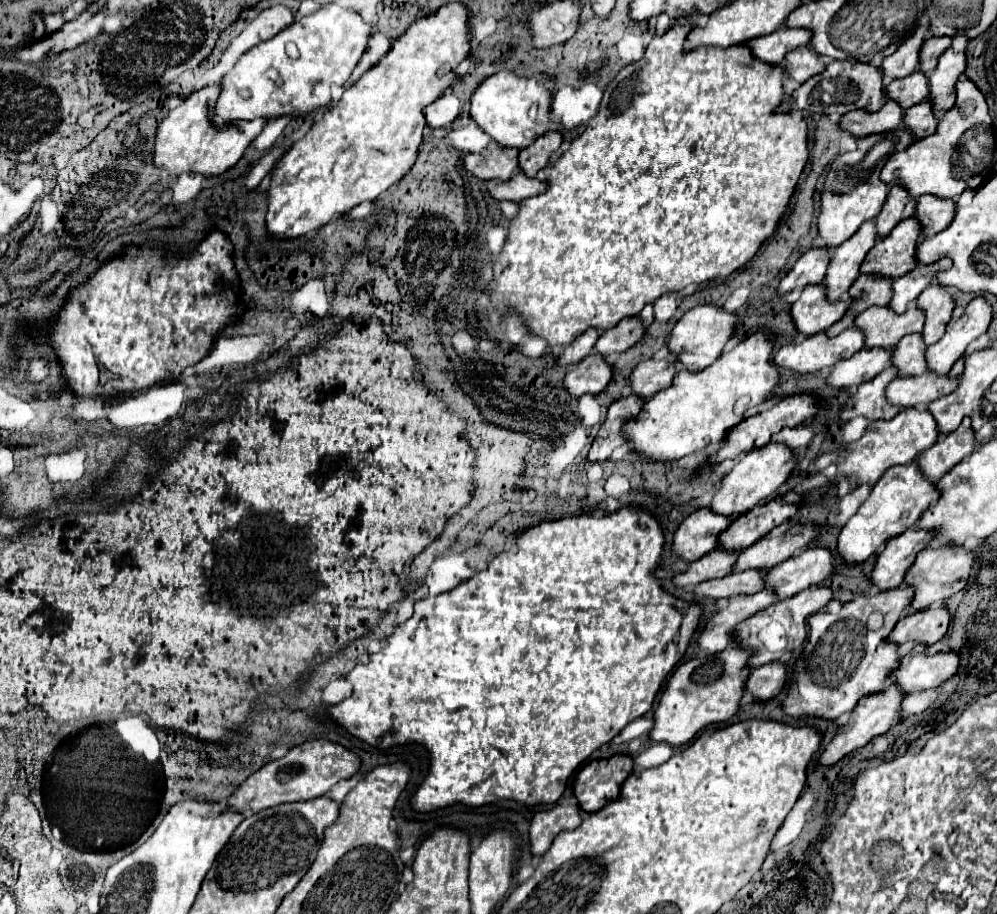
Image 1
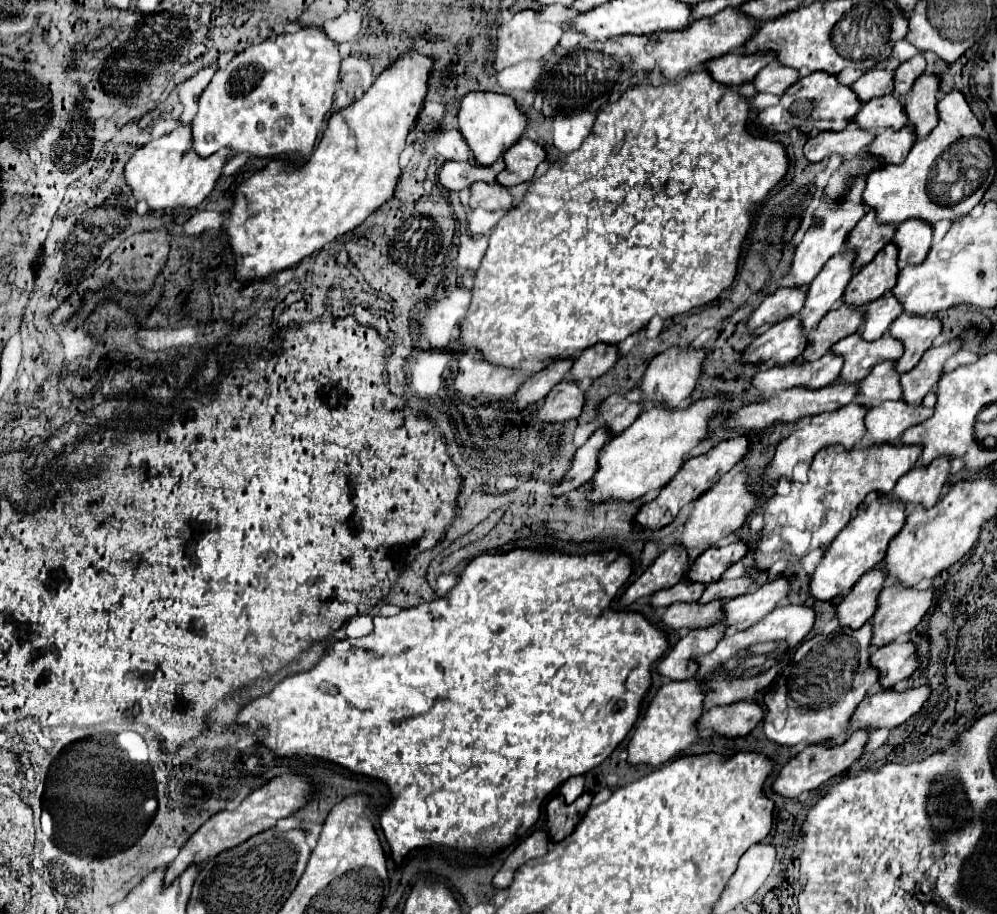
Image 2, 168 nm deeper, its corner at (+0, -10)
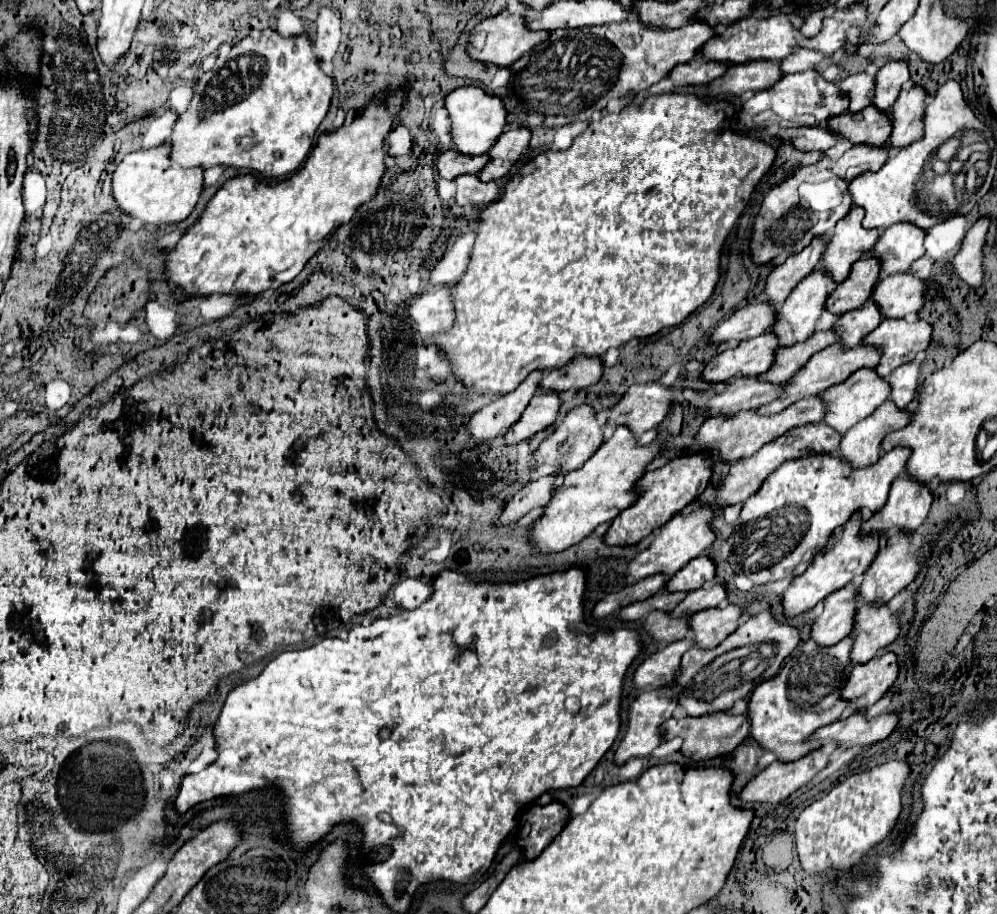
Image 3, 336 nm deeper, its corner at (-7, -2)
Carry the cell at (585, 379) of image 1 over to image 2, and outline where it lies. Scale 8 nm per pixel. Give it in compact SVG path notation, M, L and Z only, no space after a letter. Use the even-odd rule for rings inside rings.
M565 378L565 380L561 380L547 394L547 398L543 400L543 404L539 406L539 420L543 420L543 422L563 422L563 420L571 420L571 418L577 418L583 412L583 406L585 406L585 392L579 388L579 382L575 382L571 378Z

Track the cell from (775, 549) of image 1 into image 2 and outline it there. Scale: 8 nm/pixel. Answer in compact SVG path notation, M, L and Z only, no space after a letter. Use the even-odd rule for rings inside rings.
M741 576L735 580L717 580L707 584L705 594L699 598L699 602L711 602L717 598L733 598L733 596L741 596L745 592L749 592L749 588L755 586L755 578L753 576Z

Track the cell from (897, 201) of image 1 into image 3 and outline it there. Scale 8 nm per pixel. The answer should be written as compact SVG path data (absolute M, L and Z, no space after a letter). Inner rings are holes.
M854 206L832 230L822 256L822 270L830 274L832 282L840 284L848 278L850 268L872 248L872 242L880 236L880 230L862 228L864 210Z

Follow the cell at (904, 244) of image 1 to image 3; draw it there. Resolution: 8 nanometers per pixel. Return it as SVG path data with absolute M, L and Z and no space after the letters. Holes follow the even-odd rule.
M872 256L860 258L852 266L850 276L830 292L824 308L836 316L860 308L868 300L868 294L872 294L872 286L876 286L878 278L880 266L876 266L876 260Z

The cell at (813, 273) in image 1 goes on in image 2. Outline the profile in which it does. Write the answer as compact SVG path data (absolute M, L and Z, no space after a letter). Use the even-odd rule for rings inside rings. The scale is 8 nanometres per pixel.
M799 286L777 288L777 292L767 296L761 302L761 306L749 316L749 328L755 330L763 324L769 324L769 322L775 324L789 316L799 314L801 308L805 306L805 298L807 298L805 288L799 288Z

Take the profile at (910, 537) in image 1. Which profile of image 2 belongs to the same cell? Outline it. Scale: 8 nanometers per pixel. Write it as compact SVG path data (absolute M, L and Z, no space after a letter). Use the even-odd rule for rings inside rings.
M873 568L847 592L847 596L837 608L837 616L843 626L859 628L875 614L885 580L887 580L885 570Z

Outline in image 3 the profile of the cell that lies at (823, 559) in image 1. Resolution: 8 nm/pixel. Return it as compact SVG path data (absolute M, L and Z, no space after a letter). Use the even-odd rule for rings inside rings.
M732 604L722 606L722 608L704 610L700 614L692 614L688 618L688 626L694 632L694 636L692 636L694 644L704 650L714 648L728 634L732 634L740 616L742 616L742 608L732 606Z

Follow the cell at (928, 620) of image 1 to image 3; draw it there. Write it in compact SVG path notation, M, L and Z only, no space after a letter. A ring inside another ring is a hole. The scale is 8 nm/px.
M886 652L882 658L872 658L866 664L856 664L846 678L840 698L850 702L854 712L866 710L886 694L896 676L896 656L892 652Z

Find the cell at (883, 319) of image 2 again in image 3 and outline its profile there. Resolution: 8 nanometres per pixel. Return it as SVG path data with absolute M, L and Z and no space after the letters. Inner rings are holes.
M866 302L862 308L850 310L836 318L832 330L836 328L840 334L840 344L848 348L856 348L860 344L860 338L868 336L876 326L880 324L880 314L876 312L876 306Z

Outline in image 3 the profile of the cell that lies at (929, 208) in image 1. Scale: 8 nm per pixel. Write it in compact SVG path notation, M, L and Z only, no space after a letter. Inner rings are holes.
M902 222L886 228L870 250L870 256L880 262L880 278L906 272L924 254L922 242L924 230L916 230L912 224Z

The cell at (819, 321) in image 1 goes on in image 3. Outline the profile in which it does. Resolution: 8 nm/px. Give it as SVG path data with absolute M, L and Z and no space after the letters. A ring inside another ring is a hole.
M764 332L756 338L740 342L736 348L730 348L716 358L712 358L702 370L704 382L728 382L732 376L742 374L746 378L764 374L768 366L772 366L772 354L776 350L776 342L772 342L772 334Z

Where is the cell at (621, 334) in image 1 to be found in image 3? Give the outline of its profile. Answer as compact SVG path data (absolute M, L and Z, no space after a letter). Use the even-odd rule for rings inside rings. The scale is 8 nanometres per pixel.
M576 358L568 370L552 370L544 374L538 388L542 392L566 392L566 390L584 390L596 384L602 376L600 358Z

